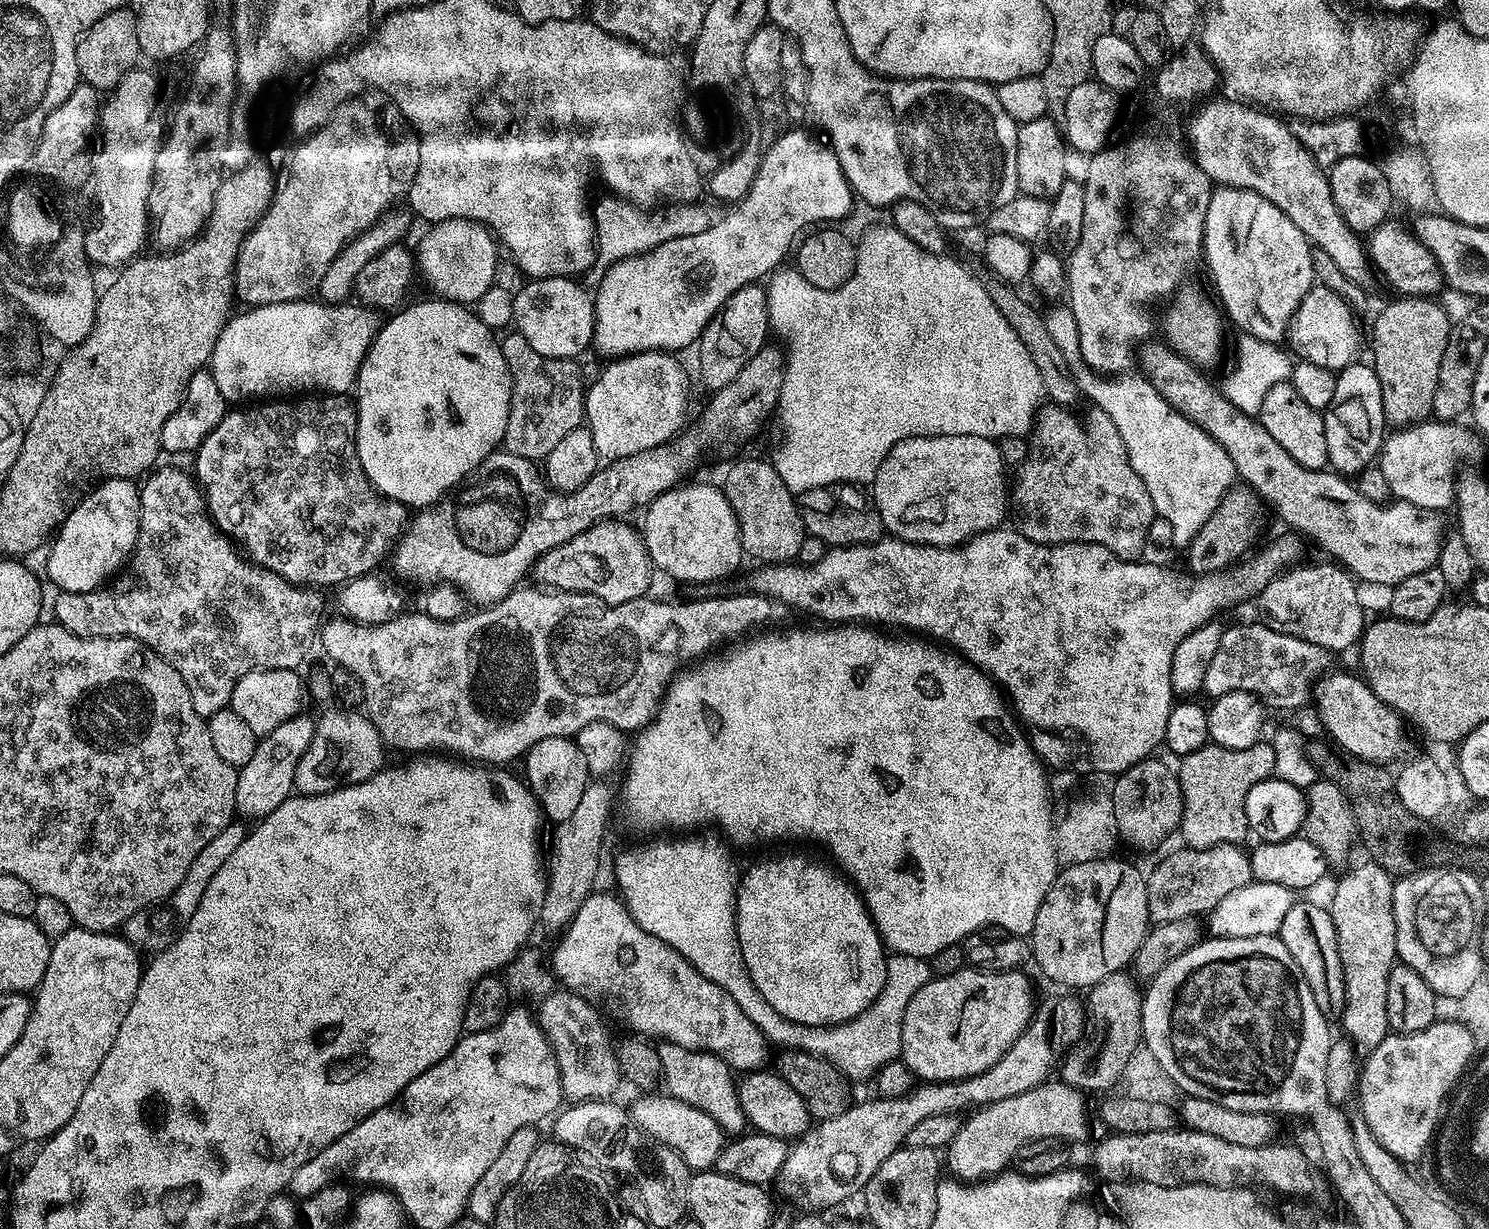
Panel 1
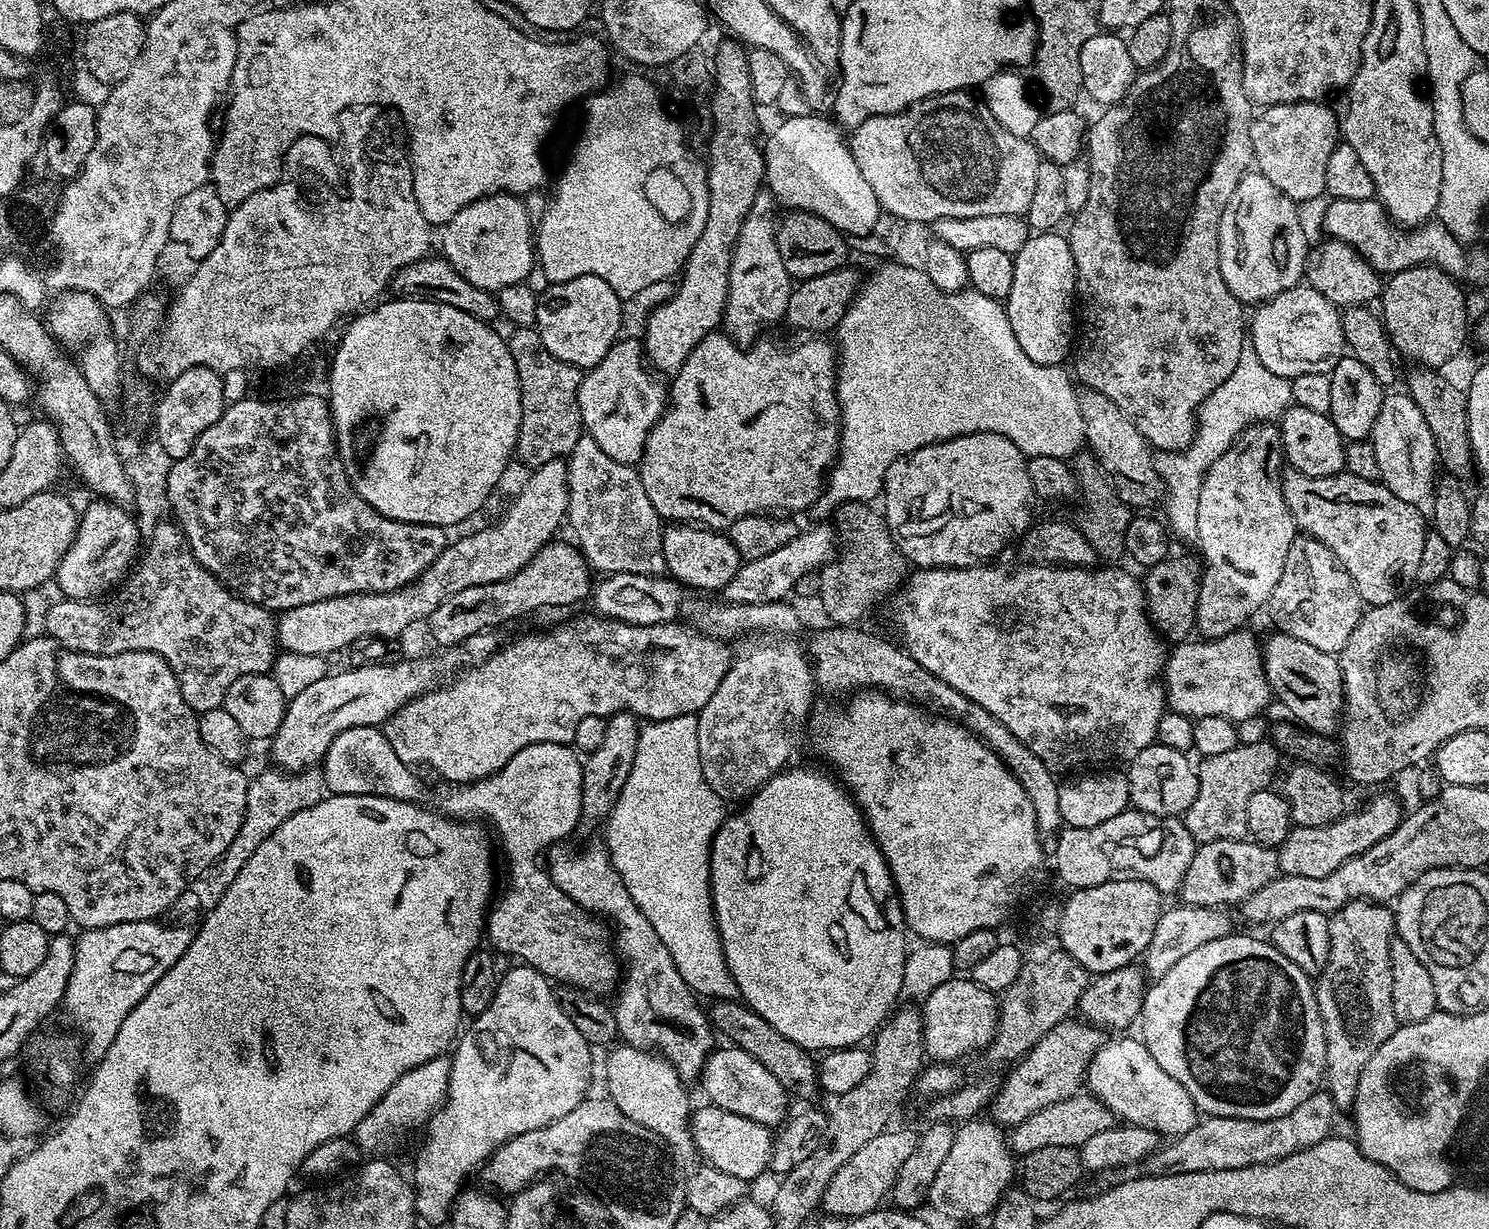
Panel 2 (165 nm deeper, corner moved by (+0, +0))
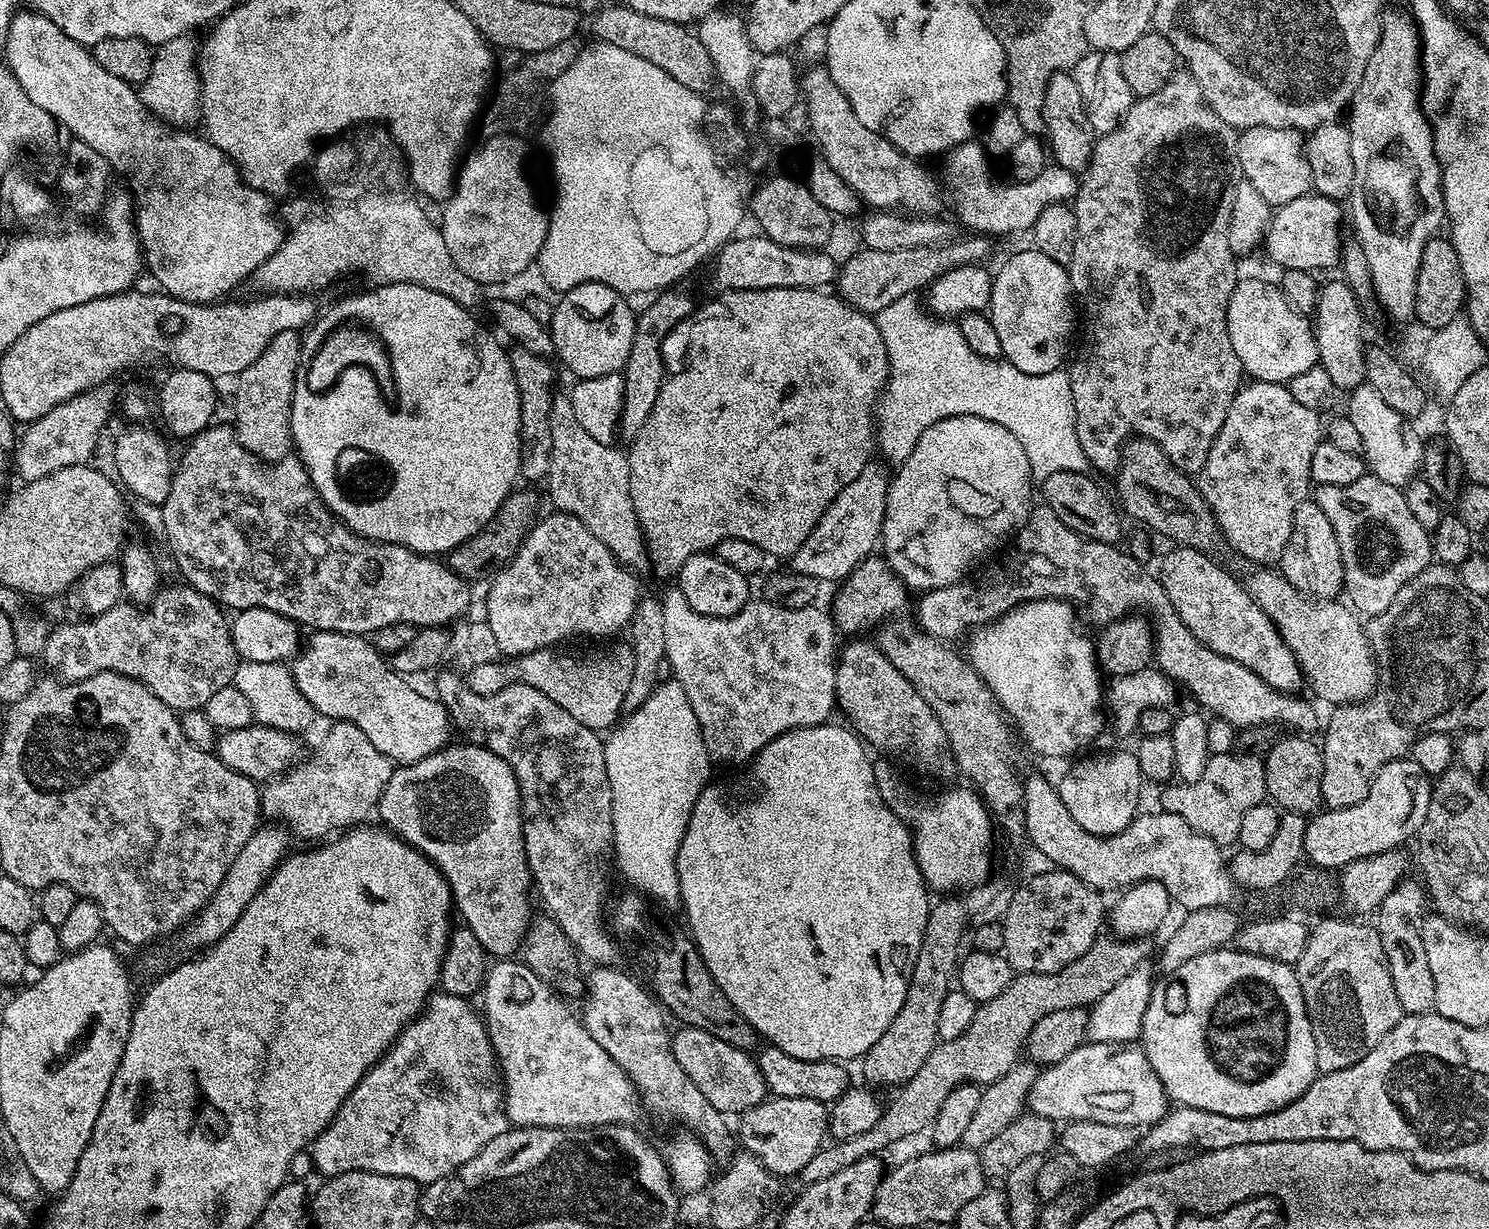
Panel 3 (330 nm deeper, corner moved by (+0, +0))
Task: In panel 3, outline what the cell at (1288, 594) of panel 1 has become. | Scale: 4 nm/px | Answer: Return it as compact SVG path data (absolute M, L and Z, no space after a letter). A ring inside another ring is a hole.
M1305 498L1294 510L1294 526L1278 568L1298 591L1313 598L1336 598L1341 595L1344 563L1338 550L1338 538L1334 538L1334 526L1330 526L1330 518L1322 514L1315 499Z

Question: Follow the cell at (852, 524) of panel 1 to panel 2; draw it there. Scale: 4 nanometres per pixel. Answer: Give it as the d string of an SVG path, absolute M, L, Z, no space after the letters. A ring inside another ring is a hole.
M864 502L839 505L835 509L835 531L844 539L844 549L839 549L840 568L848 584L821 583L818 603L824 607L832 624L859 625L860 620L875 604L889 599L905 583L910 568L896 543L892 540L893 529L889 528L883 515Z

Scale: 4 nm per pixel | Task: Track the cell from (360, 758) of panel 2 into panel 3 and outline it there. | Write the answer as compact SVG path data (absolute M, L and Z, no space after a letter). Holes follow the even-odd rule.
M463 742L464 744L449 743L440 749L439 752L430 754L413 764L405 764L397 767L392 773L390 782L384 787L384 792L380 796L379 807L385 808L386 811L392 812L391 831L395 832L400 839L406 841L410 847L416 848L423 856L435 864L436 868L442 875L444 881L448 884L448 889L452 892L455 911L460 911L463 927L469 928L482 942L485 952L492 958L512 958L521 951L524 943L524 937L528 935L528 928L532 925L534 913L532 913L532 900L534 904L534 892L532 882L532 871L526 862L526 850L524 849L524 823L520 817L520 784L514 778L514 770L498 754L494 754L485 748L479 748L477 744Z

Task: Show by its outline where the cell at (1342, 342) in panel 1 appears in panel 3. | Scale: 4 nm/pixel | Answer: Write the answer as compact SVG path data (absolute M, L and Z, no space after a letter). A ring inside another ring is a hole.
M1237 279L1234 286L1234 294L1230 294L1230 306L1228 307L1228 329L1230 330L1230 342L1234 346L1234 354L1242 362L1245 373L1253 381L1261 380L1271 384L1287 385L1298 374L1310 370L1318 363L1318 342L1315 341L1313 321L1305 313L1295 312L1286 302L1282 290L1275 283L1268 280L1244 280Z

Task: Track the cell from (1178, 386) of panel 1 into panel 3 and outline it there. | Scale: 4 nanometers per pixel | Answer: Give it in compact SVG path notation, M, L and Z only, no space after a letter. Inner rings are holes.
M1366 474L1350 486L1317 484L1314 499L1334 526L1344 563L1342 592L1357 613L1368 618L1382 614L1394 602L1394 594L1433 563L1430 533L1410 514L1403 491L1382 482L1382 478Z

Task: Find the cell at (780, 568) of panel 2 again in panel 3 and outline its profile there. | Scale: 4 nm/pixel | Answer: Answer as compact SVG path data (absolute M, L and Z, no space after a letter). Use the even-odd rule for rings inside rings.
M876 463L867 464L862 474L854 478L854 482L850 482L850 486L846 486L838 498L834 498L810 538L791 556L791 571L806 574L821 582L840 582L851 576L860 563L877 551L884 531L890 472L883 468L883 463Z

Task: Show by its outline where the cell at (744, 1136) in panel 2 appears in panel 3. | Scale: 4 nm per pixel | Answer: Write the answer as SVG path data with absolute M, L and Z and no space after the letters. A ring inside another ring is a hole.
M766 1098L743 1113L740 1132L738 1128L739 1147L760 1160L762 1166L766 1166L766 1170L770 1170L775 1177L799 1177L802 1166L806 1166L806 1162L810 1162L810 1158L814 1158L825 1143L828 1113L826 1105L814 1098Z

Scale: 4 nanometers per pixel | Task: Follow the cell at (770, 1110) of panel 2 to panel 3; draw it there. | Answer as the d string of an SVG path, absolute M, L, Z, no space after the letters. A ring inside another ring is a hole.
M687 1026L677 1029L677 1032L675 1029L671 1033L674 1058L678 1058L678 1066L686 1070L690 1082L702 1090L706 1102L710 1102L714 1110L725 1114L743 1114L766 1099L769 1091L762 1078L762 1070L749 1053L722 1042L722 1038L714 1038L714 1034L706 1034L706 1030Z

